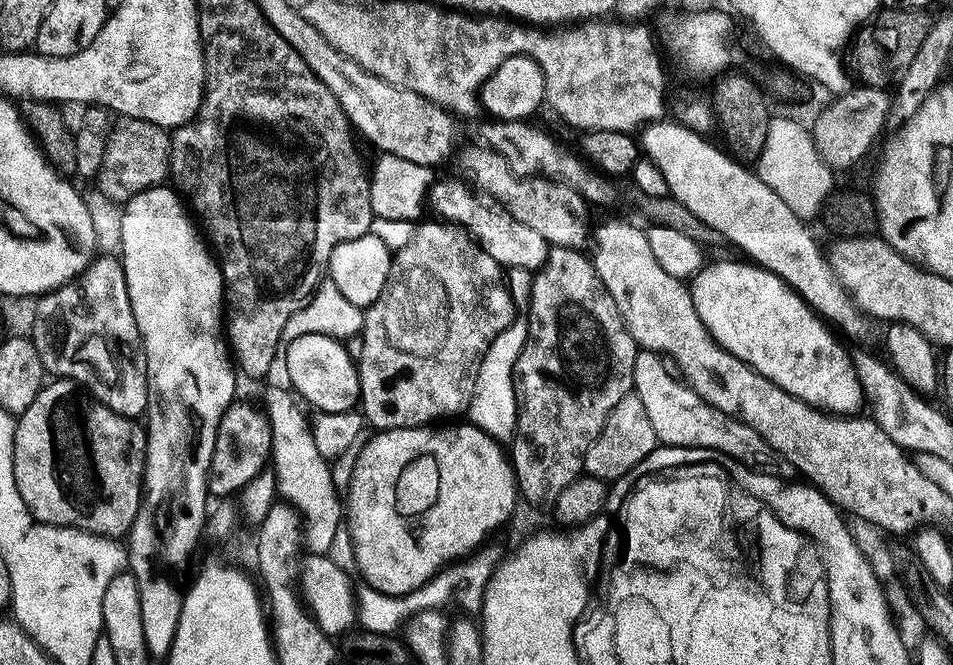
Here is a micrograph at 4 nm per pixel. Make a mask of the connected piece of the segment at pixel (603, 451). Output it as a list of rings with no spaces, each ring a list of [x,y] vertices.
[[[637,394],[622,398],[618,406],[614,406],[614,414],[606,422],[602,434],[590,446],[590,450],[584,459],[584,472],[593,476],[595,480],[605,482],[615,482],[626,478],[650,454],[654,454],[658,447],[658,441],[654,430],[654,425],[650,422],[650,417],[646,414],[646,409],[642,404],[641,398]]]

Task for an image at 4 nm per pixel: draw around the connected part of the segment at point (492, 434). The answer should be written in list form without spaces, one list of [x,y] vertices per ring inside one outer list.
[[[520,322],[511,324],[494,342],[494,346],[490,346],[482,362],[478,390],[474,394],[474,402],[470,409],[470,420],[493,441],[508,442],[516,435],[516,423],[520,413],[516,401],[516,363],[524,349],[525,339],[525,325]]]

